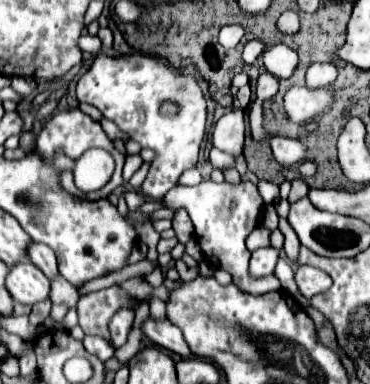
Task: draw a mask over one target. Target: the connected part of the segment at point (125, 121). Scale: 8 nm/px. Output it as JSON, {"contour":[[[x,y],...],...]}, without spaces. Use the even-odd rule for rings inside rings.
{"contour":[[[100,54],[90,70],[78,80],[76,88],[78,100],[88,102],[112,120],[130,140],[136,140],[142,148],[156,152],[156,158],[150,164],[150,174],[142,184],[142,194],[152,200],[162,200],[168,190],[178,186],[178,180],[186,168],[194,168],[198,162],[200,144],[206,134],[206,98],[194,76],[180,74],[176,68],[160,62],[154,56],[144,54],[126,54],[112,58]],[[164,102],[174,102],[180,106],[180,112],[166,116],[160,112]]]}

